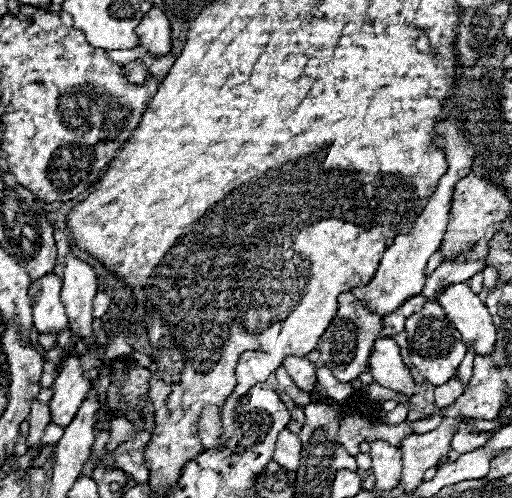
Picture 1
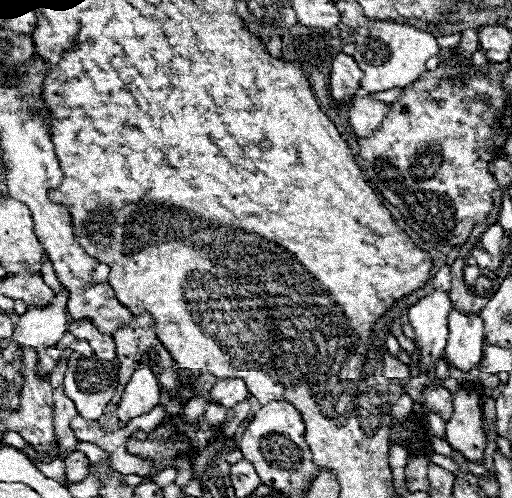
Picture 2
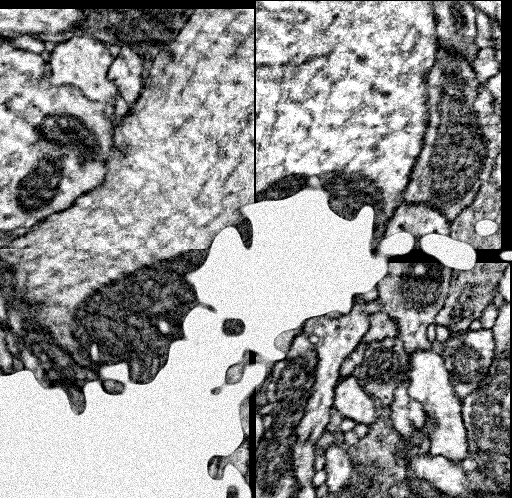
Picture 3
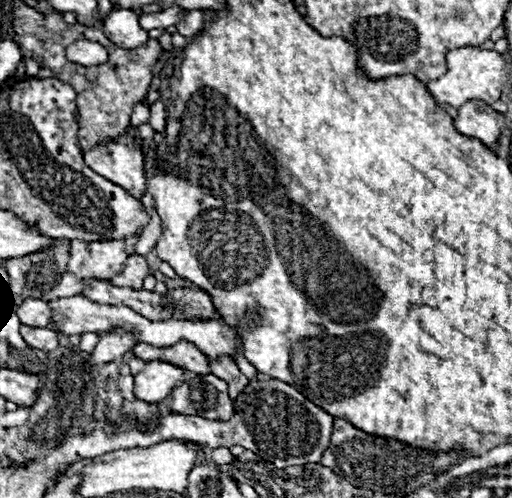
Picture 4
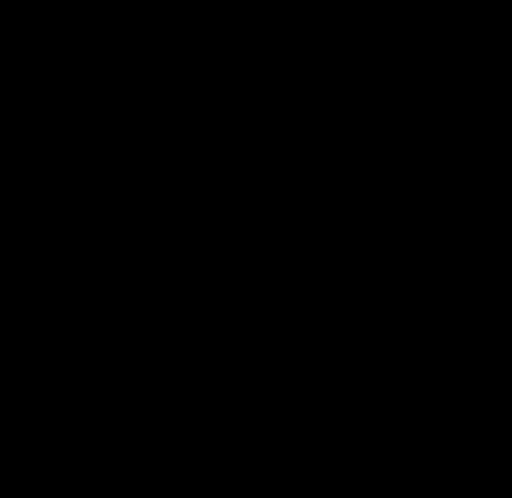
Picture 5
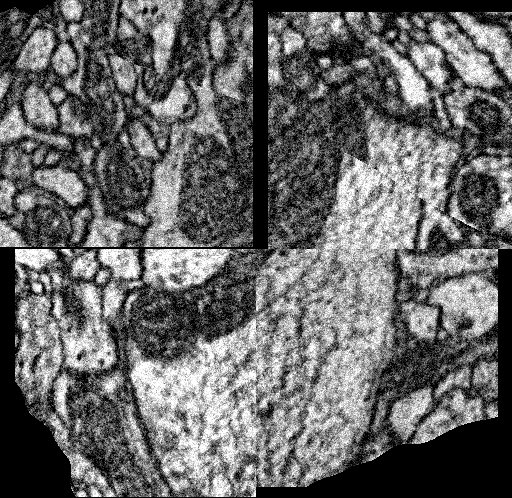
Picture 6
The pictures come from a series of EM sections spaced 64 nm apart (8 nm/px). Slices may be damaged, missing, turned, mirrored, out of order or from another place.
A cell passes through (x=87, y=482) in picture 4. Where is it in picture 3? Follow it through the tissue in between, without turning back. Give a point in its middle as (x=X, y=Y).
(x=429, y=384)

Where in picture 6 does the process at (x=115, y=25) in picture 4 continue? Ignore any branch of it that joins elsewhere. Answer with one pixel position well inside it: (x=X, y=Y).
(x=376, y=19)

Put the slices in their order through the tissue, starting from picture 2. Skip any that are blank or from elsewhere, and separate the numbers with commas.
2, 1, 6, 3, 4

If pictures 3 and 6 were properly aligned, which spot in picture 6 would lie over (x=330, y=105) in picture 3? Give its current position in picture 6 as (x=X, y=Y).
(x=236, y=416)

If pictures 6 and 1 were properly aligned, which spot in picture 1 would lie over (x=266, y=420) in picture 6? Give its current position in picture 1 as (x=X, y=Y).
(x=330, y=20)

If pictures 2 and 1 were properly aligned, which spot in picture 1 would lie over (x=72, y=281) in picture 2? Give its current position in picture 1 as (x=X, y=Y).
(x=423, y=250)

